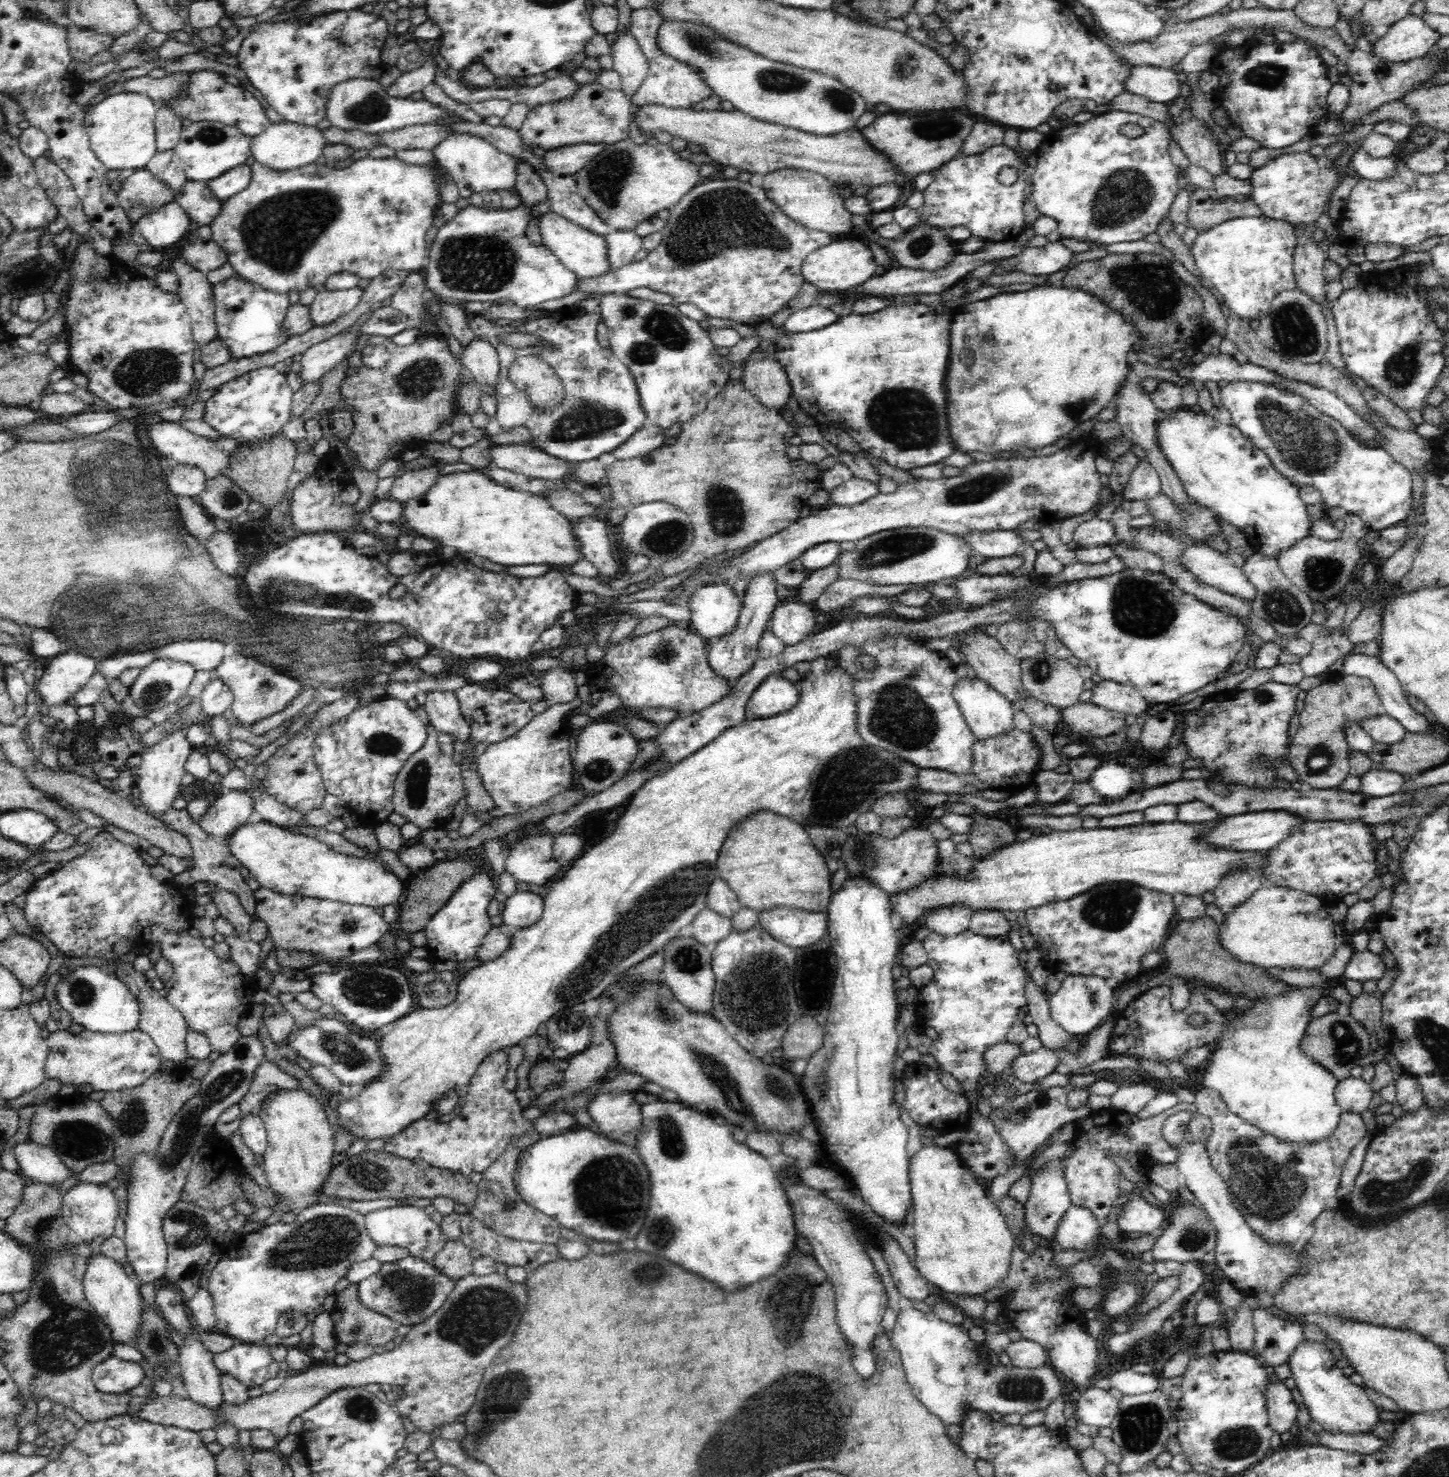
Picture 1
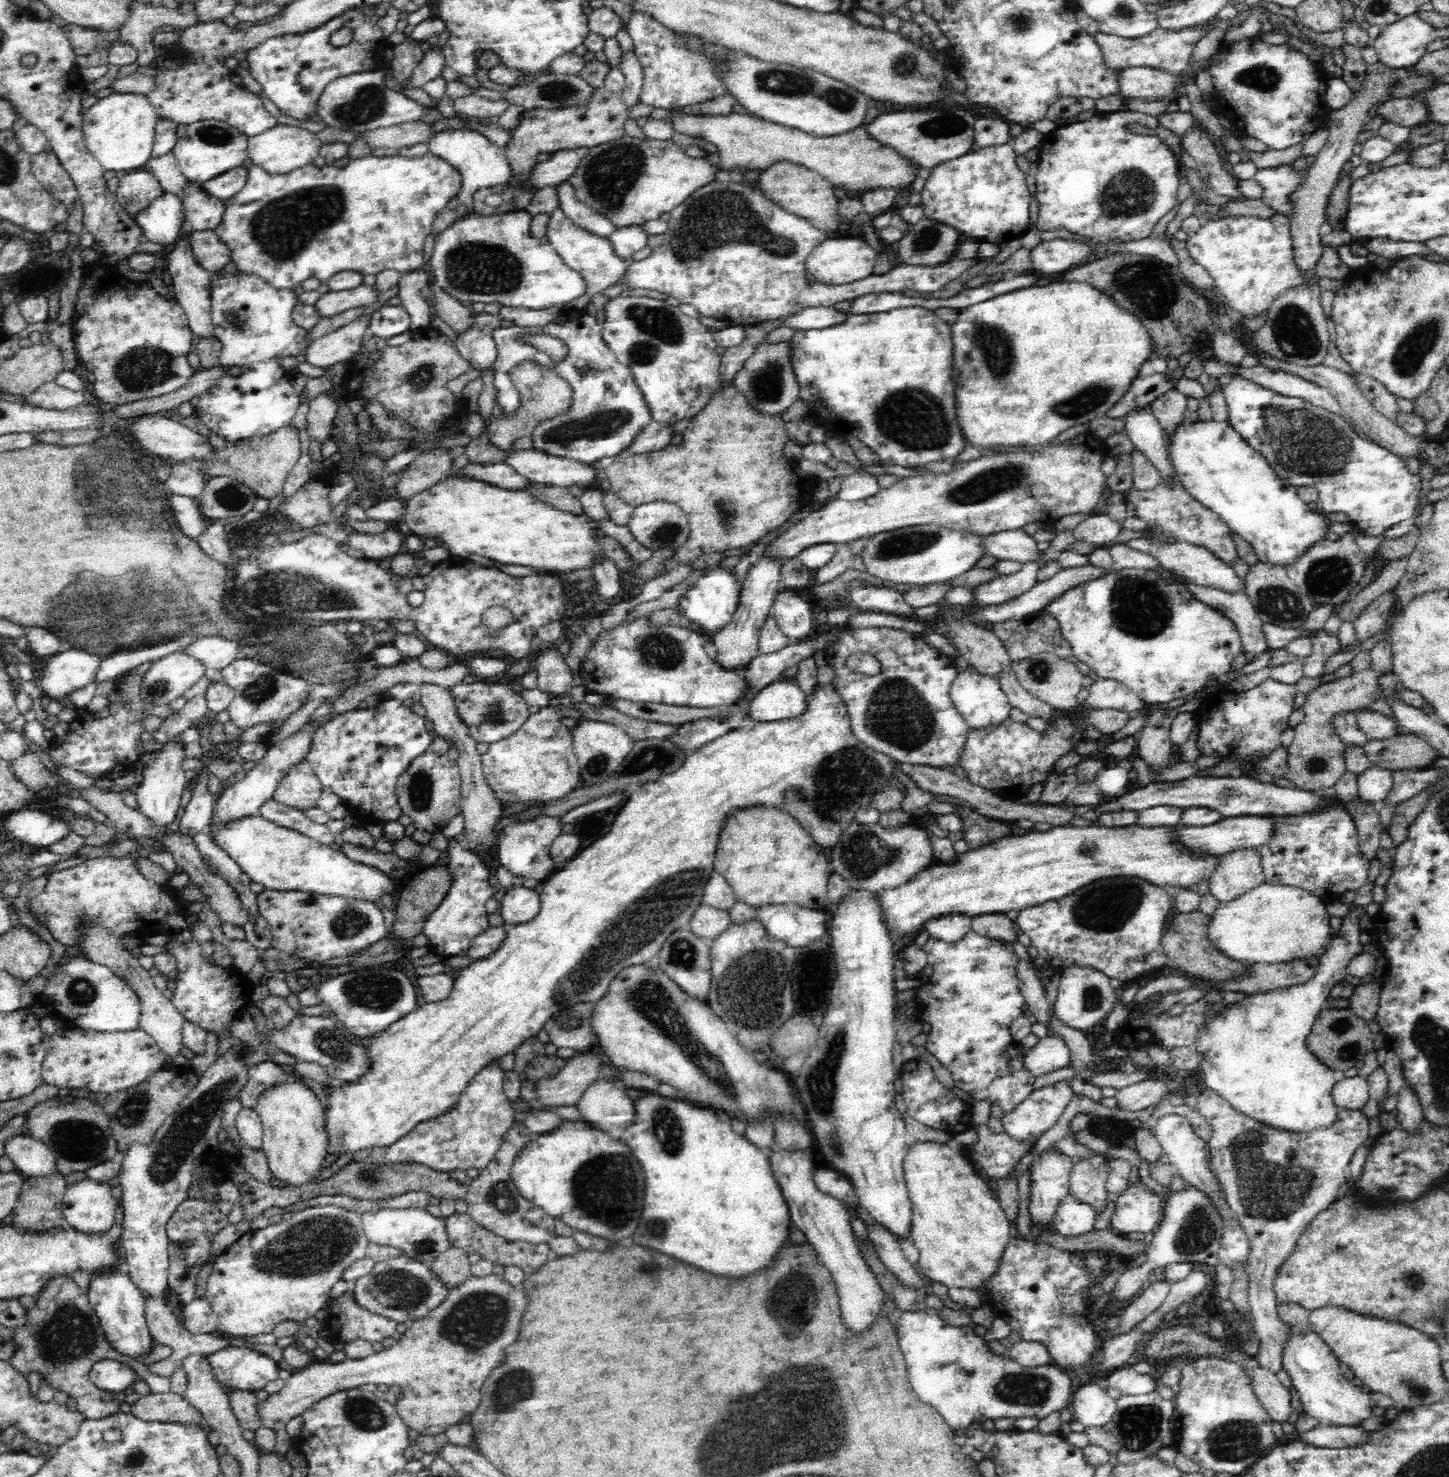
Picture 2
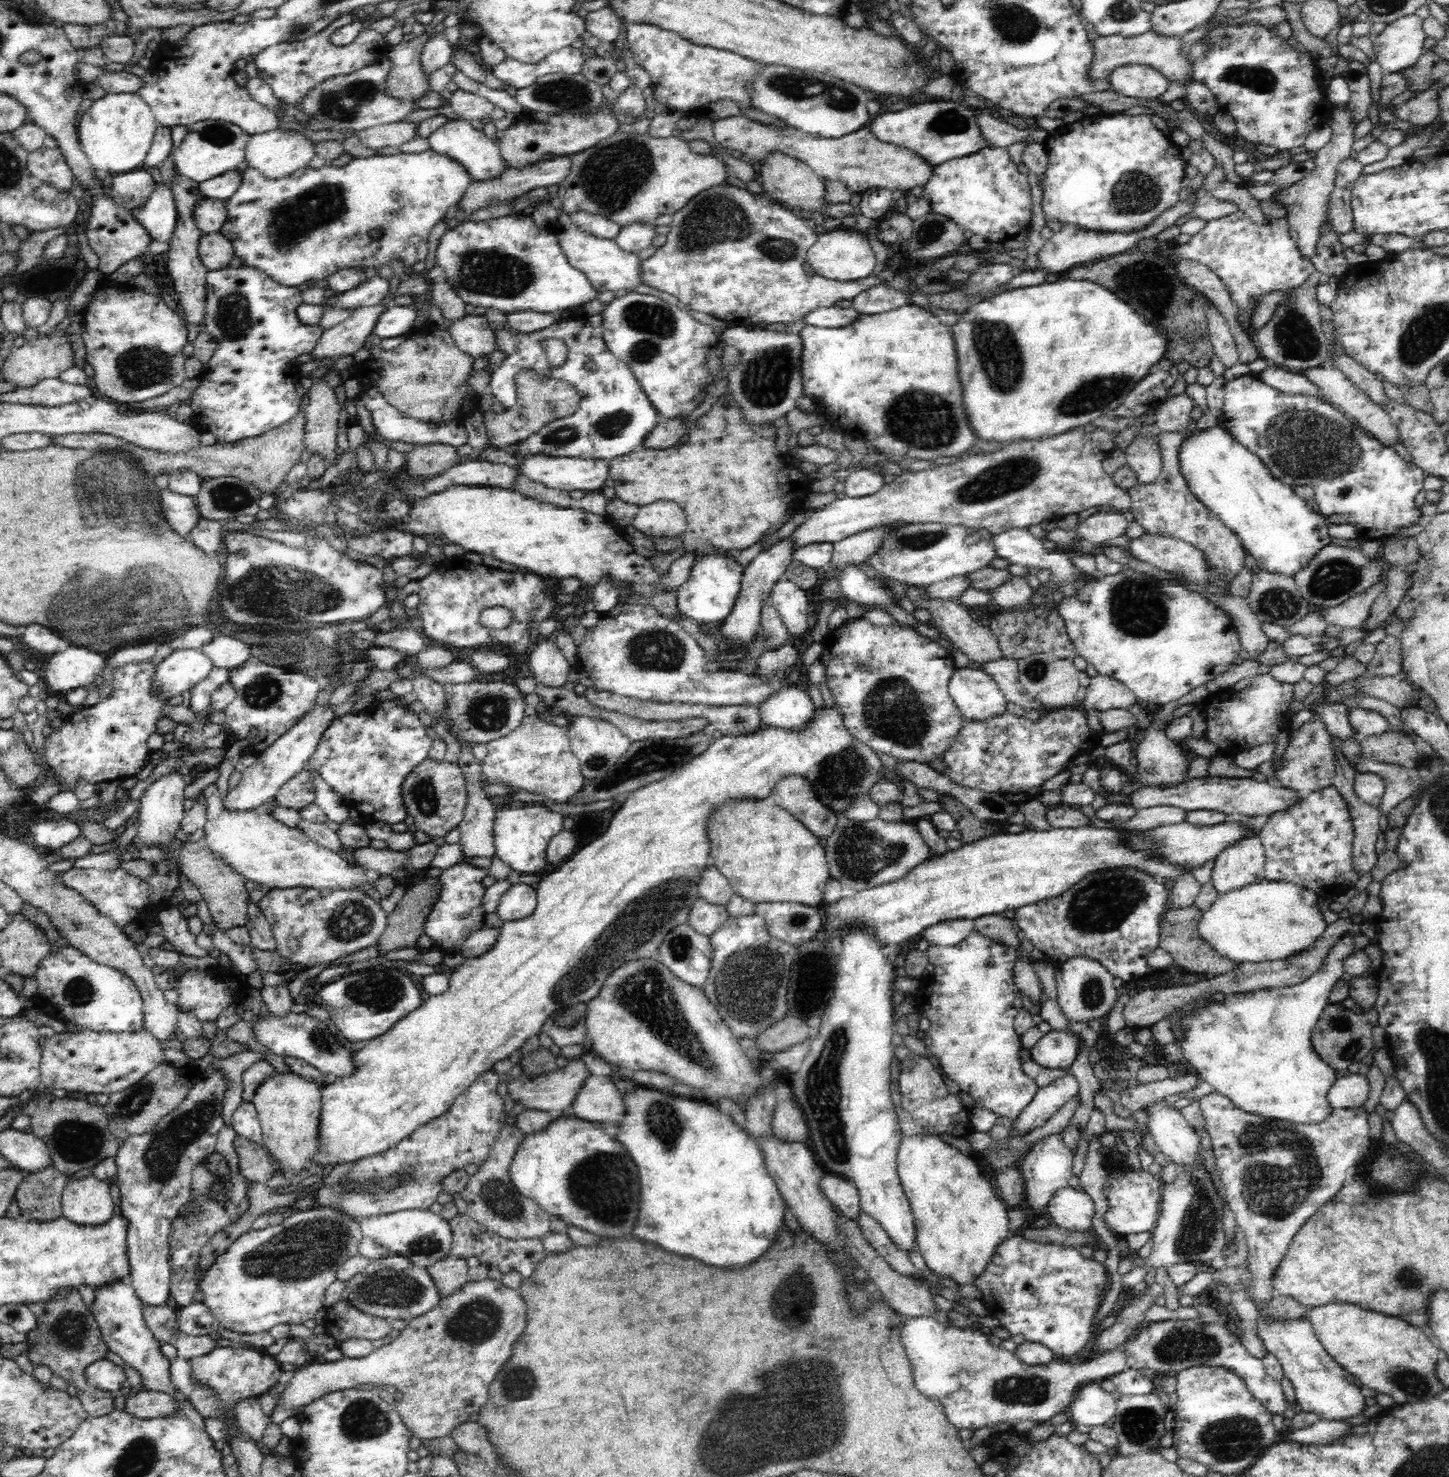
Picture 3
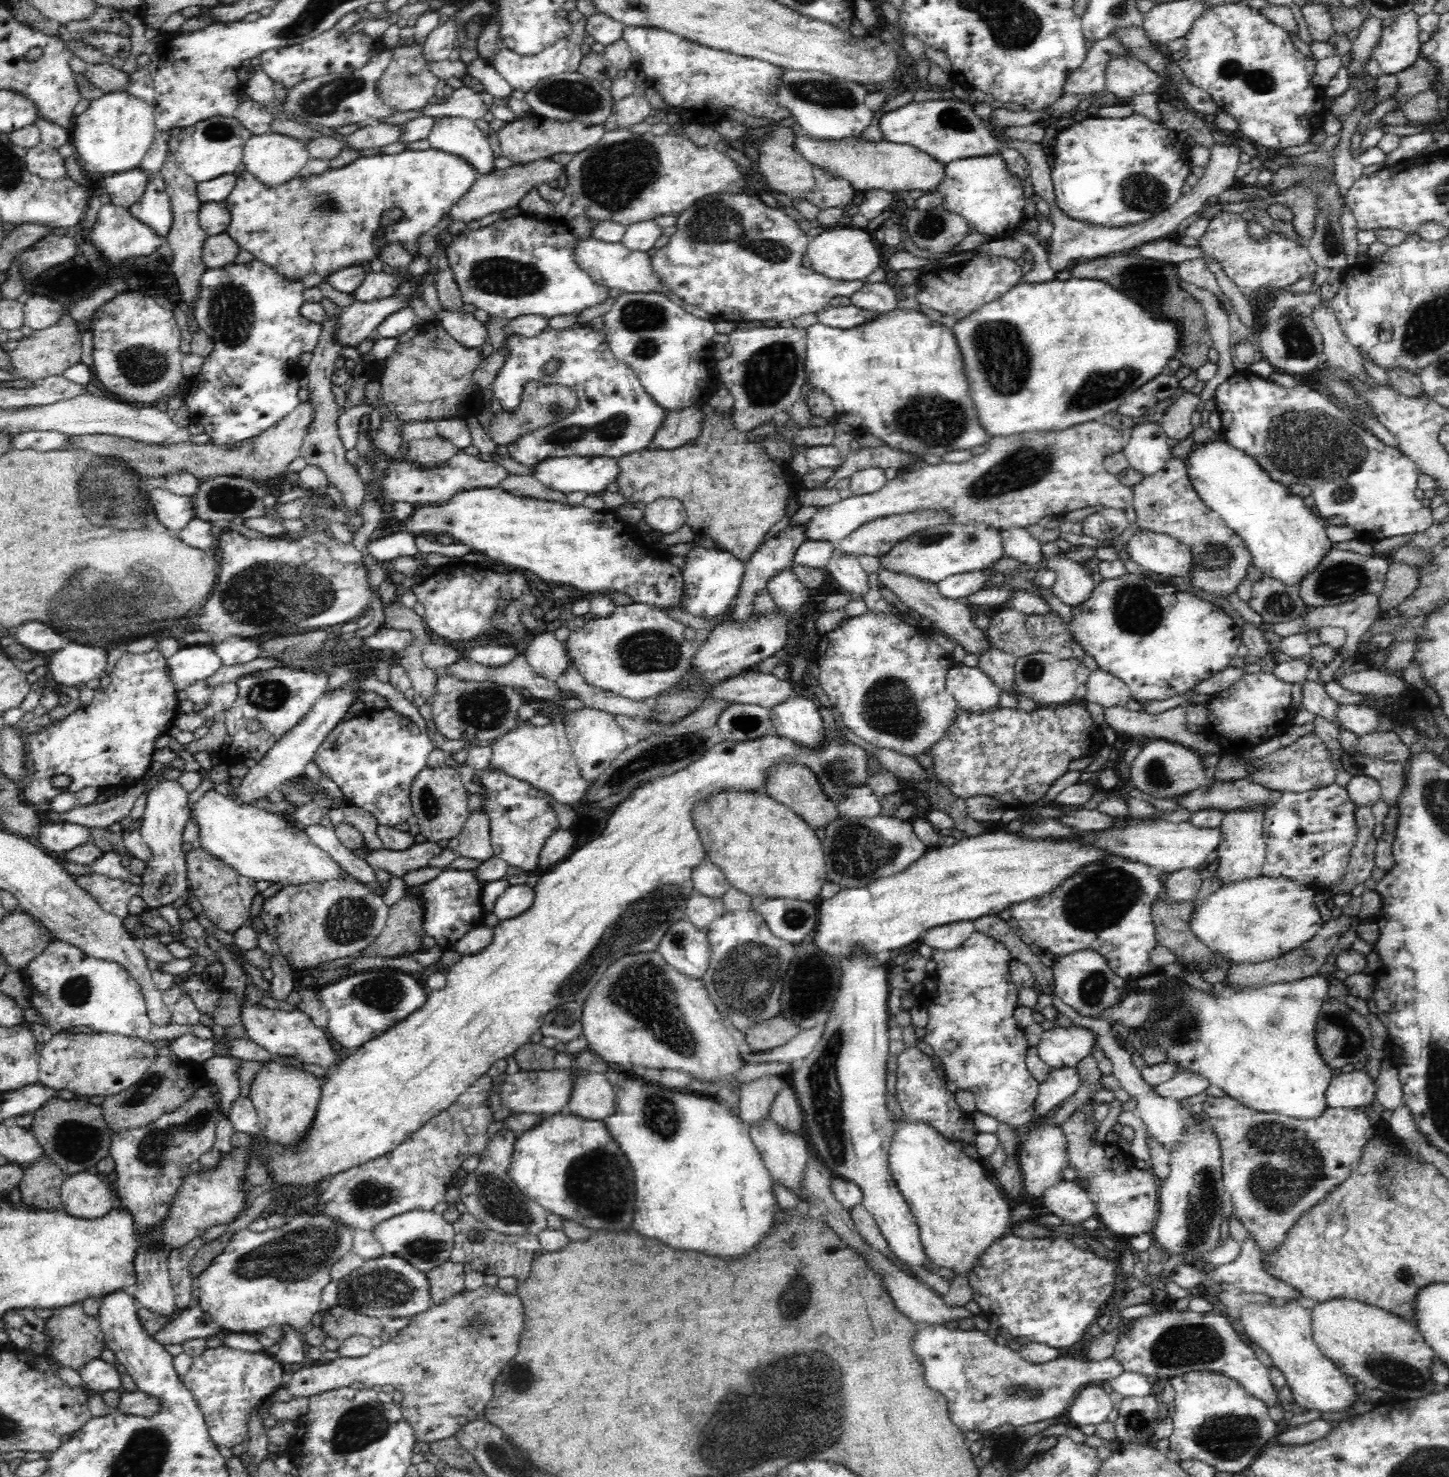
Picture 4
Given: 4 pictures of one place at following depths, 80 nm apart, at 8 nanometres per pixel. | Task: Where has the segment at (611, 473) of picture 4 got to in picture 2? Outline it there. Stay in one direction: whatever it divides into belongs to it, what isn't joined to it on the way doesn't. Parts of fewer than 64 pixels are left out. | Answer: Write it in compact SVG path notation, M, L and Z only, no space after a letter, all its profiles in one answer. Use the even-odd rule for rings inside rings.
M534 448L508 449L503 463L538 485L562 488L576 485L588 488L594 481L599 481L592 463L555 457Z

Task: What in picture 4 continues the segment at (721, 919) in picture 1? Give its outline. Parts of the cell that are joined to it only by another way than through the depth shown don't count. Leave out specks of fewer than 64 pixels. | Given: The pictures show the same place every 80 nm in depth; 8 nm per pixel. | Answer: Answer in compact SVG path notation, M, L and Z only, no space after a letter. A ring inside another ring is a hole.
M697 891L692 892L686 902L686 919L702 931L706 931L706 928L724 911L722 899L708 898Z

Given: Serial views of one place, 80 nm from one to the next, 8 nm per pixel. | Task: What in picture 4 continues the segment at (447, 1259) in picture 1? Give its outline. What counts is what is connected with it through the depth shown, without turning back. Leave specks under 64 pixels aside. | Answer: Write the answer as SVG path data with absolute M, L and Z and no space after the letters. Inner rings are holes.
M446 1261L426 1273L430 1284L430 1304L437 1305L465 1289L464 1263Z

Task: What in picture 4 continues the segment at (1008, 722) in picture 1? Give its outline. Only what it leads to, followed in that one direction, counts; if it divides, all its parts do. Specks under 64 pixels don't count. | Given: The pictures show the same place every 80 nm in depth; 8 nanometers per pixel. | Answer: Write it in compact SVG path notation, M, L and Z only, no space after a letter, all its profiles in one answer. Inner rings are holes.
M954 662L947 670L945 683L957 706L965 710L982 711L1000 706L1000 688L979 666L970 668Z

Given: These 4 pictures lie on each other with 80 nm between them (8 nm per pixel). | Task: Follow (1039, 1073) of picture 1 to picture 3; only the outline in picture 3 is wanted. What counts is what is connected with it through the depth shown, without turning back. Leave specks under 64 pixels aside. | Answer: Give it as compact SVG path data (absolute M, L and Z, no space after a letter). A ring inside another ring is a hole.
M1051 1030L1033 1046L1030 1056L1045 1069L1070 1069L1082 1046L1084 1040L1079 1035Z

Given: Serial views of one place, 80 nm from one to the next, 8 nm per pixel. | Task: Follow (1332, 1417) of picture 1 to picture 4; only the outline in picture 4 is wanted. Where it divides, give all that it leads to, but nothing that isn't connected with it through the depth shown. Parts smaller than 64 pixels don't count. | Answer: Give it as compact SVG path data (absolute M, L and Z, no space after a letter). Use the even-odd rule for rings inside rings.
M1247 1304L1240 1308L1240 1322L1248 1336L1264 1348L1279 1372L1282 1372L1287 1385L1293 1392L1294 1403L1306 1410L1319 1410L1322 1412L1344 1412L1348 1410L1357 1399L1363 1398L1354 1389L1355 1385L1348 1382L1348 1375L1334 1364L1320 1349L1313 1339L1311 1332L1311 1310L1306 1310L1300 1304L1286 1304L1286 1306L1264 1306L1264 1304Z

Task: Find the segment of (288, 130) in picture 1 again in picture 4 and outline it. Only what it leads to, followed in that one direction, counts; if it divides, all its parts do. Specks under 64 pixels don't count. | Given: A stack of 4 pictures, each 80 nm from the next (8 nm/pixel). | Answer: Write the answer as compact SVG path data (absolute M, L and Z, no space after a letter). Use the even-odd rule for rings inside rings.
M264 133L252 135L245 144L242 162L247 173L268 189L277 189L299 176L300 169L310 160L306 143L298 139L278 134Z

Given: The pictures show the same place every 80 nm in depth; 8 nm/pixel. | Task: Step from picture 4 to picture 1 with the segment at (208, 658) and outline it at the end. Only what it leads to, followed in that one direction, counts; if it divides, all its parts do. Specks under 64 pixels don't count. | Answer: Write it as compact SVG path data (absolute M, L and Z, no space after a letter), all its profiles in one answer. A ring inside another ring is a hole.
M172 659L154 660L129 687L129 696L142 710L158 710L187 695L194 667Z

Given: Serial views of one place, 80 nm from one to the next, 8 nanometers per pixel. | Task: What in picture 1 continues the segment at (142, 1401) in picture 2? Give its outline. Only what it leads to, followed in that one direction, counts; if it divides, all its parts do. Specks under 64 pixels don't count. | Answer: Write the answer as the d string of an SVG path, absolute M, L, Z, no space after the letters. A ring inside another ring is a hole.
M497 1271L489 1274L488 1276L478 1276L474 1273L465 1276L462 1280L458 1280L456 1282L454 1290L450 1292L446 1302L442 1304L434 1314L430 1315L430 1318L426 1318L424 1322L418 1322L418 1324L414 1324L411 1326L410 1331L404 1336L403 1342L395 1346L391 1351L384 1351L381 1354L374 1353L372 1356L368 1356L368 1358L364 1358L364 1360L360 1360L360 1362L350 1361L347 1365L312 1365L310 1368L298 1373L289 1373L285 1378L284 1383L274 1392L271 1393L263 1393L258 1397L250 1397L248 1401L242 1404L230 1404L224 1403L217 1411L214 1411L208 1407L204 1407L188 1398L180 1398L178 1396L174 1396L170 1394L170 1396L152 1396L148 1398L146 1404L140 1409L138 1418L143 1419L144 1421L154 1423L154 1424L162 1424L164 1426L178 1426L182 1427L184 1430L206 1430L208 1428L216 1428L218 1424L231 1424L239 1430L254 1430L257 1428L258 1430L271 1430L276 1437L277 1443L282 1440L289 1433L289 1424L292 1422L294 1417L300 1417L301 1414L305 1410L310 1410L313 1406L316 1406L318 1402L320 1402L323 1398L326 1398L328 1394L333 1393L335 1390L344 1388L344 1387L362 1387L368 1384L391 1384L391 1386L402 1386L404 1390L404 1396L401 1397L397 1402L396 1406L399 1410L400 1414L407 1416L412 1423L416 1426L416 1428L420 1429L425 1433L434 1433L437 1432L442 1425L449 1424L460 1416L460 1414L466 1414L468 1410L471 1409L471 1406L475 1401L475 1392L478 1390L480 1386L480 1382L482 1382L485 1370L488 1369L488 1366L492 1364L492 1360L498 1356L498 1352L512 1340L512 1334L516 1332L516 1328L518 1328L518 1322L520 1322L522 1318L522 1314L524 1314L524 1310L526 1310L526 1304L528 1304L528 1289L526 1283L514 1283L511 1282L505 1274L500 1274Z

